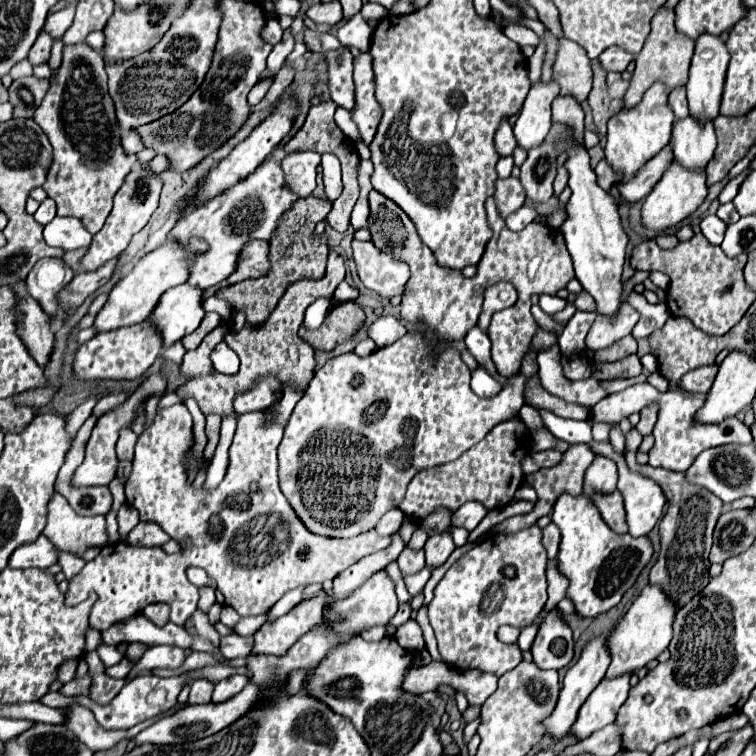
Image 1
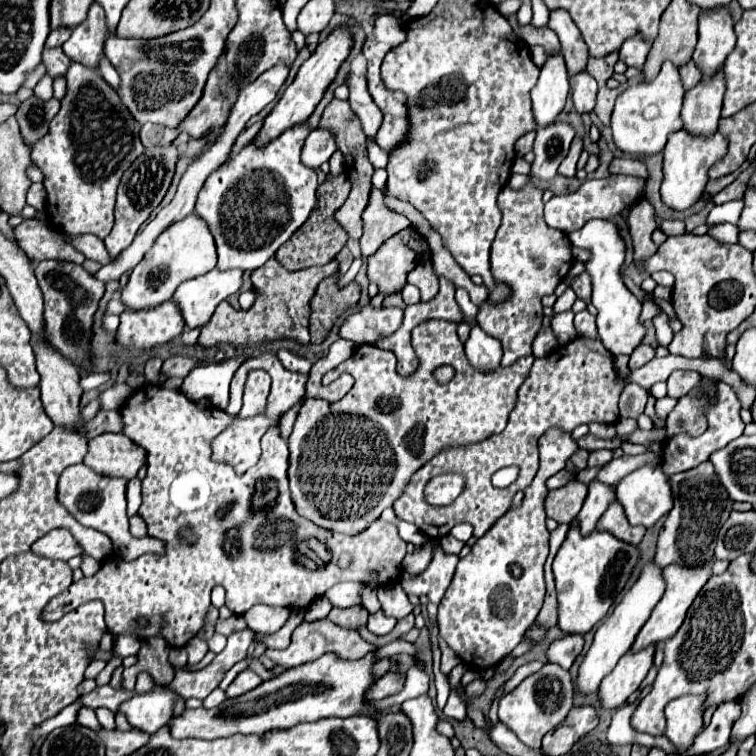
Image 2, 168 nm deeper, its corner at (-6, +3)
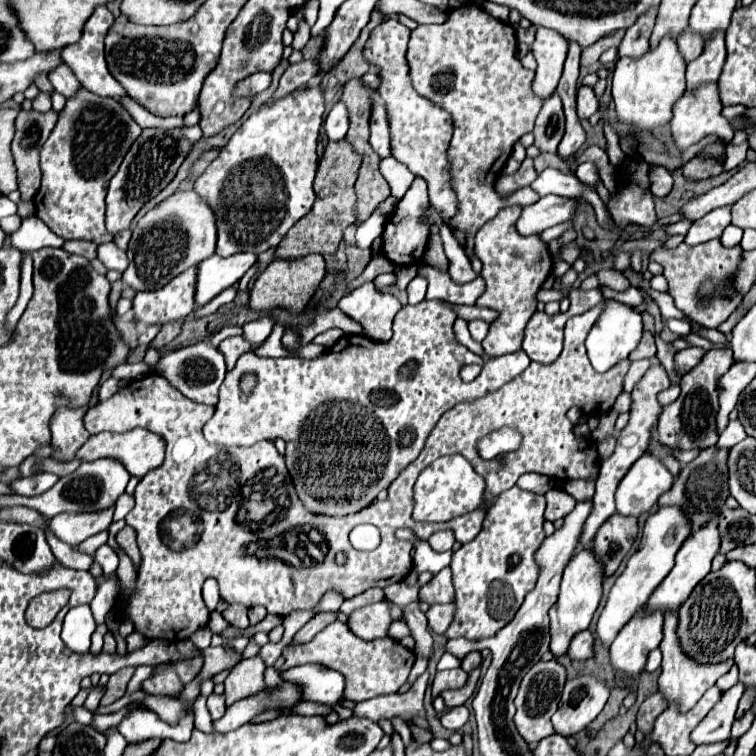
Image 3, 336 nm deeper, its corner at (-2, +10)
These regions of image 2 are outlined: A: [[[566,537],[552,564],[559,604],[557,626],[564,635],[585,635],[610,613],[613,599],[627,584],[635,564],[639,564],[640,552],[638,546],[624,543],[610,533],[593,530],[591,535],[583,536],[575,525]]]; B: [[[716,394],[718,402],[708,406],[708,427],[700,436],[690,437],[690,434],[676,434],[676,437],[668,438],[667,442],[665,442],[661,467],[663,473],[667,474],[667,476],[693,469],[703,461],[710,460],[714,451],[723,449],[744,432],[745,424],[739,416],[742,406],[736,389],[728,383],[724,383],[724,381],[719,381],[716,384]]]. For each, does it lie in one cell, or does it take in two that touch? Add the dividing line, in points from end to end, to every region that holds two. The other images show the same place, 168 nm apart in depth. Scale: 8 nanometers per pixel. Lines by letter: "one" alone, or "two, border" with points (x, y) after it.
A: one
B: one

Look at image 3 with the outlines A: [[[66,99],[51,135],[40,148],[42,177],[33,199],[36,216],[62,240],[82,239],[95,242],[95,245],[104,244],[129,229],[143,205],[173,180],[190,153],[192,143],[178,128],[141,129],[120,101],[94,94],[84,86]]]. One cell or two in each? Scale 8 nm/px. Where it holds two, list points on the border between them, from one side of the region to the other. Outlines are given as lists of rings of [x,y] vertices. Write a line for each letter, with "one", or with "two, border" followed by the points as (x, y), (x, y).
A: two, border (142, 129), (126, 151), (107, 186), (105, 194), (105, 227), (111, 237)

